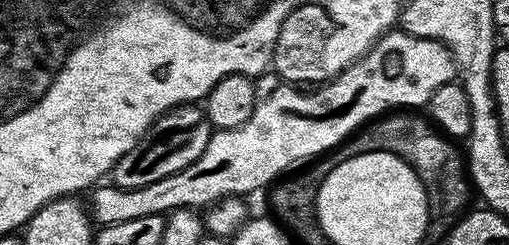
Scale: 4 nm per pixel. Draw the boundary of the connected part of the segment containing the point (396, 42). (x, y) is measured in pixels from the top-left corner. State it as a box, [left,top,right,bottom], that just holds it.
[89,29,456,227]

